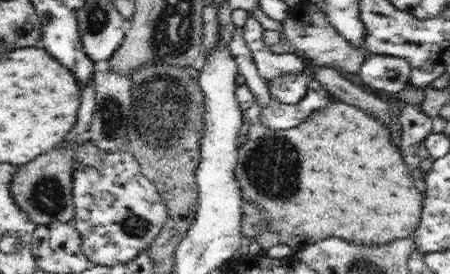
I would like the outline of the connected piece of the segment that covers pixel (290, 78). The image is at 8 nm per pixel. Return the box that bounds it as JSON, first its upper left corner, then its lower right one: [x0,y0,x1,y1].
[266,66,314,105]

